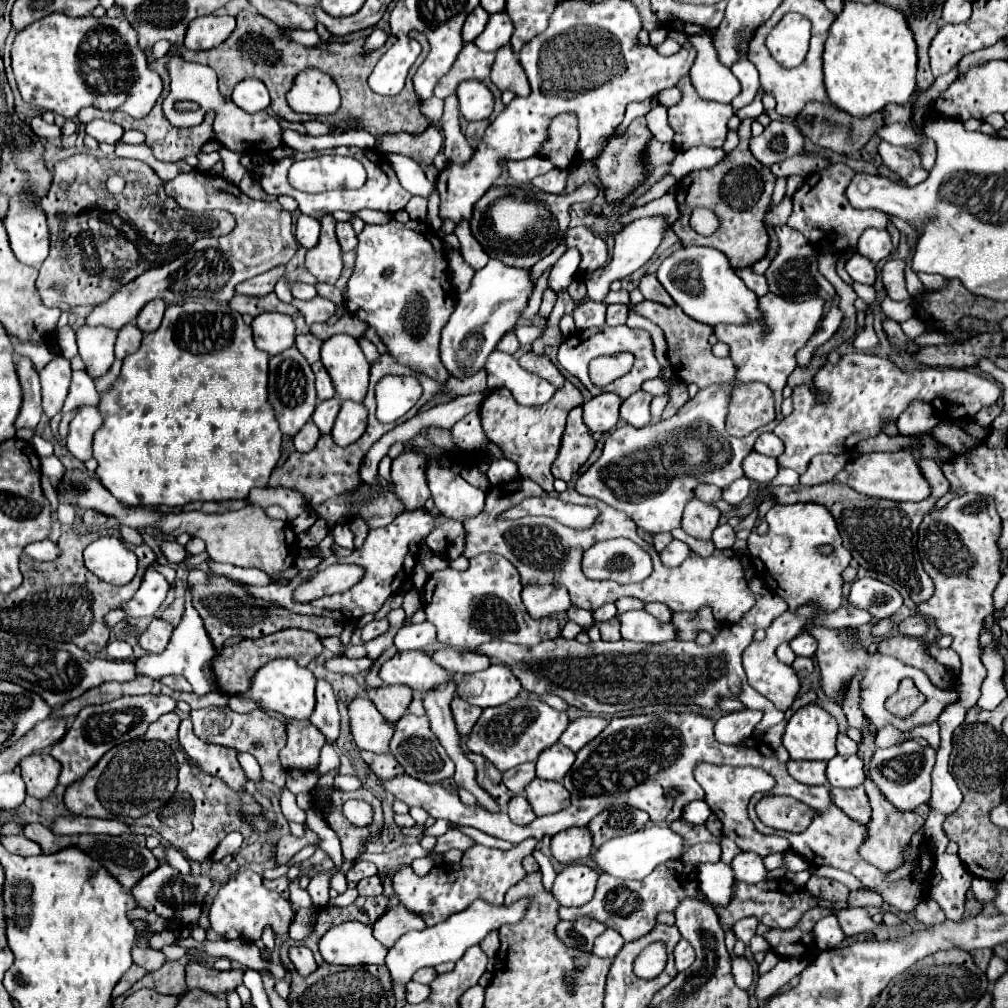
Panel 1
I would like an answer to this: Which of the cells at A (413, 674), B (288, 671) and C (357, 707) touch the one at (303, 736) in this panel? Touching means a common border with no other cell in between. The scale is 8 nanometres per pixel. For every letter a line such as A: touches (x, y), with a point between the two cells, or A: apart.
A: apart
B: touches (295, 718)
C: apart

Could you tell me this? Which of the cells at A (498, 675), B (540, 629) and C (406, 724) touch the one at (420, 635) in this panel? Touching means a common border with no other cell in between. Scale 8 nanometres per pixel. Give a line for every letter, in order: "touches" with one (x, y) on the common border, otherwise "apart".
A: apart
B: touches (434, 627)
C: apart

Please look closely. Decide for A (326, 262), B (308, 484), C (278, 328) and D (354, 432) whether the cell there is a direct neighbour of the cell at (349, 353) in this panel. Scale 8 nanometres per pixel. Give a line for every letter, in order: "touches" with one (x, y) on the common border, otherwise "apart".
A: apart
B: touches (368, 382)
C: apart
D: touches (352, 401)

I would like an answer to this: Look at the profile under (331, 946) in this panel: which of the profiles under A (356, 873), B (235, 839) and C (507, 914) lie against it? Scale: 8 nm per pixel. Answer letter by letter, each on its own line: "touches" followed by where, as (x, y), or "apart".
A: apart
B: apart
C: touches (385, 957)

